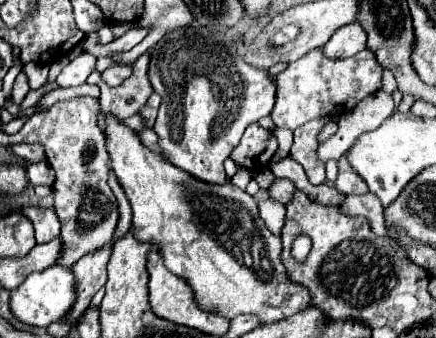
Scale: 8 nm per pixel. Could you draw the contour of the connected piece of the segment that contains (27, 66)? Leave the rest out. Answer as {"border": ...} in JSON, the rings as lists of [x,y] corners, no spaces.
{"border":[[[31,61],[23,64],[22,71],[28,77],[32,90],[39,89],[48,83],[49,64]]]}

